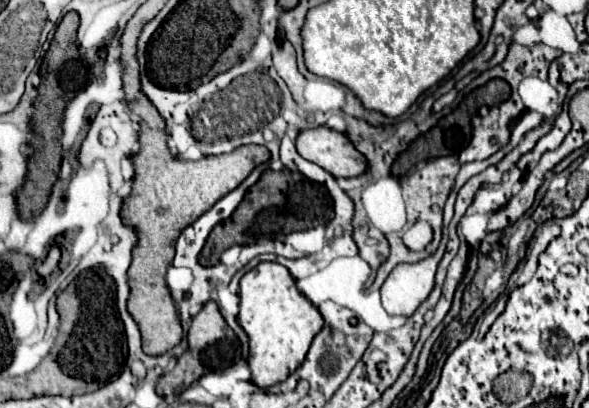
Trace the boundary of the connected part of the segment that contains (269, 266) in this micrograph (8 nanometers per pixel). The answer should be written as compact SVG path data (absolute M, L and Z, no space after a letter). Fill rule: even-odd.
M261 262L241 278L239 324L249 336L249 366L253 382L261 388L283 382L307 356L311 340L323 328L319 310L297 290L295 278L277 262Z

